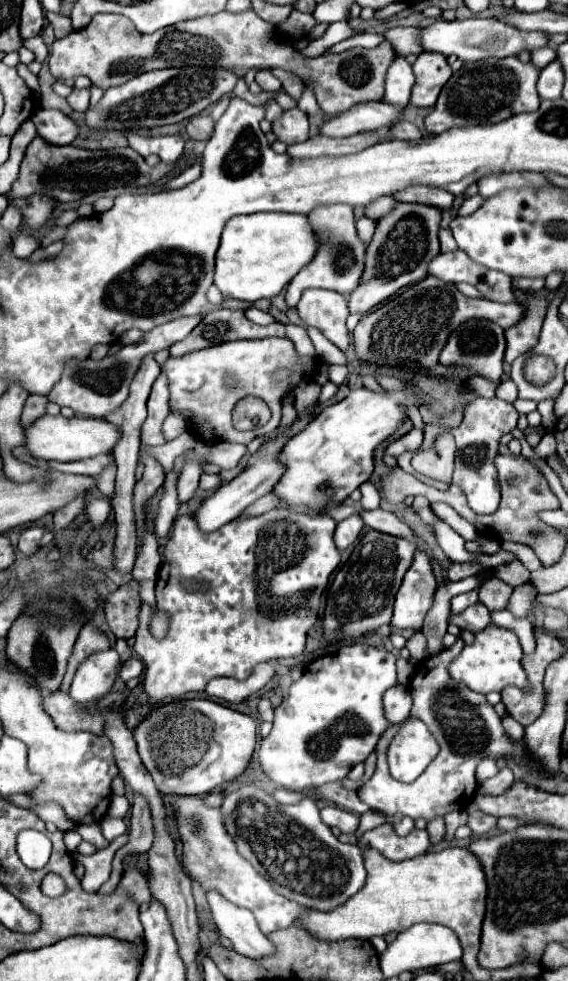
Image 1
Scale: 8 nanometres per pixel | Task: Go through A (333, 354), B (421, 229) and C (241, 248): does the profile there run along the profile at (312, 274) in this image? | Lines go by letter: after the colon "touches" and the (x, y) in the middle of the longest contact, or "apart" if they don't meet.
A: apart
B: touches (362, 271)
C: touches (311, 258)

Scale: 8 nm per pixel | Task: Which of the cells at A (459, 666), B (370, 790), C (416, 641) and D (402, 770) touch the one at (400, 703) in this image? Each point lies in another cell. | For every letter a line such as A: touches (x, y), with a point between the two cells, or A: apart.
A: apart
B: touches (412, 699)
C: apart
D: touches (403, 720)

